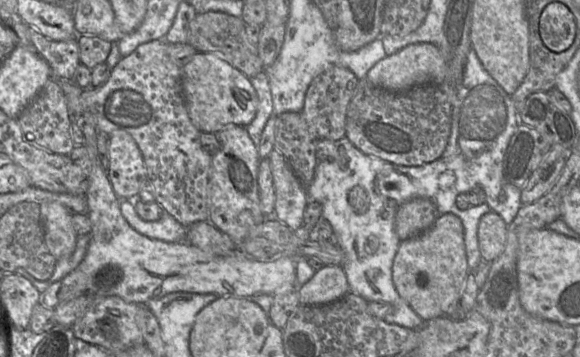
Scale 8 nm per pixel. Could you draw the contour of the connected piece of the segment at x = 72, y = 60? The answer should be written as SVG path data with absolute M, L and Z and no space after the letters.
M28 26L28 32L36 53L49 64L52 76L73 79L80 63L77 39L54 41L42 35L32 26Z

